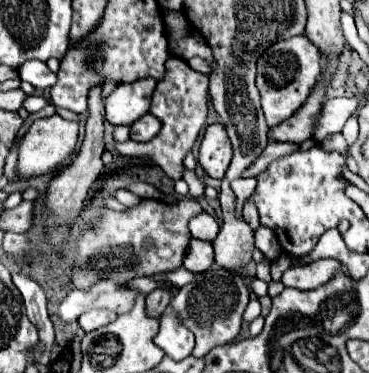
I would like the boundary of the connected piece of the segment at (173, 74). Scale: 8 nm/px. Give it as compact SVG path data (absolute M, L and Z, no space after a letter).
M171 56L165 62L165 76L157 84L157 88L153 92L153 102L151 102L151 114L163 122L161 132L149 142L117 144L119 154L147 156L147 158L151 158L151 162L161 166L163 172L171 180L179 180L183 176L183 158L193 148L193 144L199 136L199 130L203 128L203 124L207 120L207 86L209 86L209 78L205 74L191 69L185 60Z

